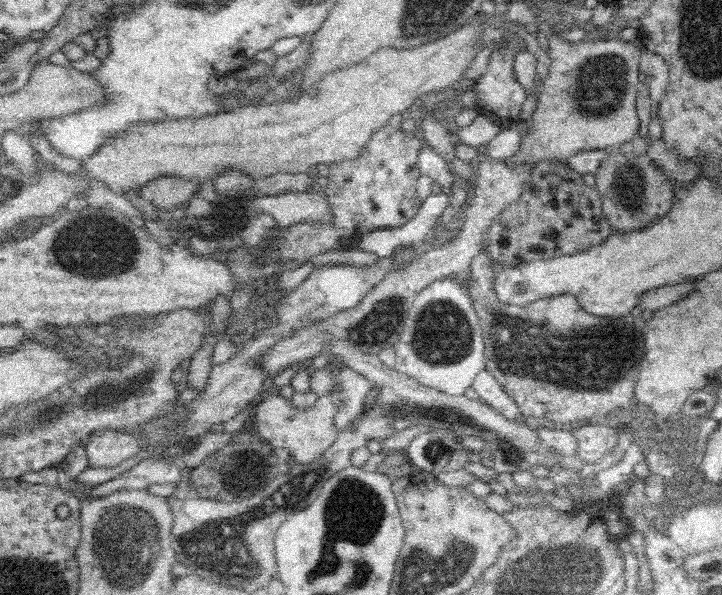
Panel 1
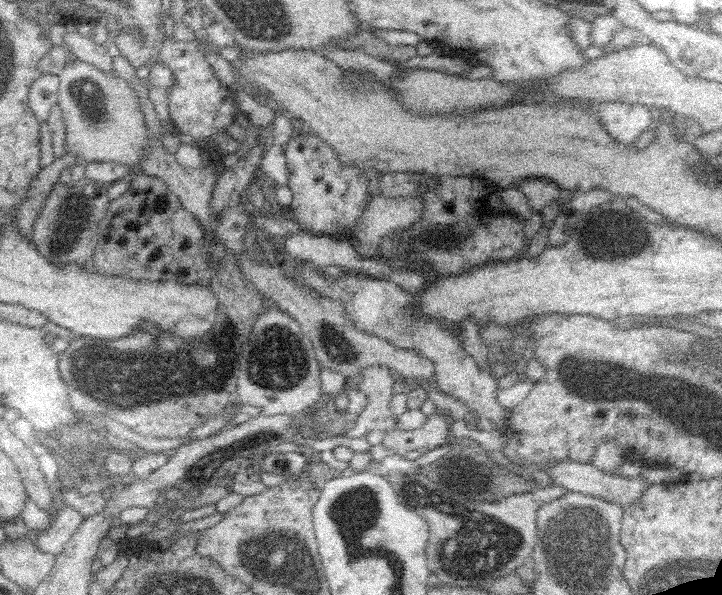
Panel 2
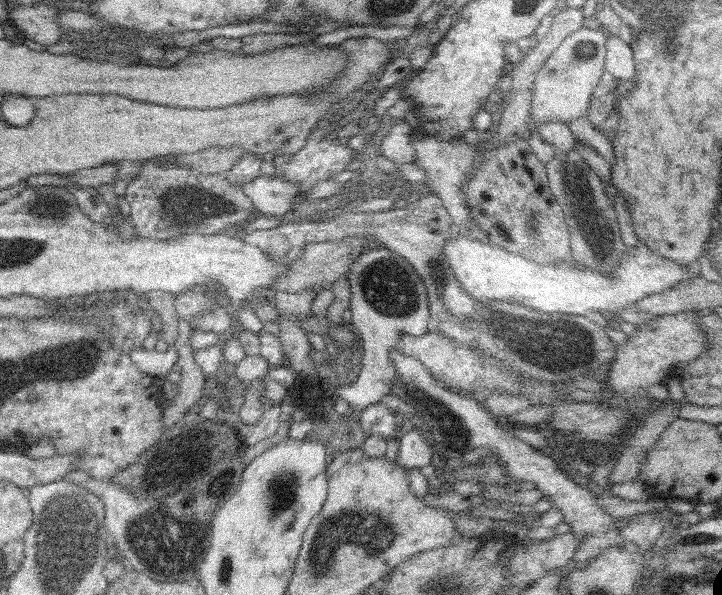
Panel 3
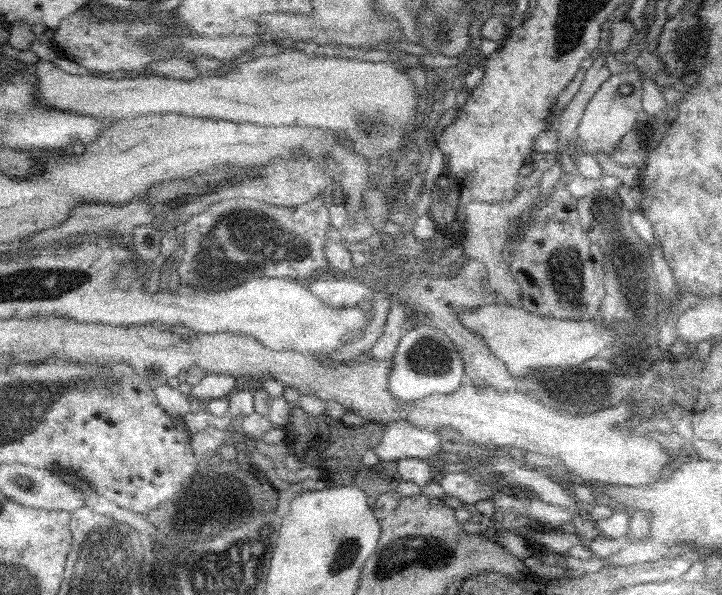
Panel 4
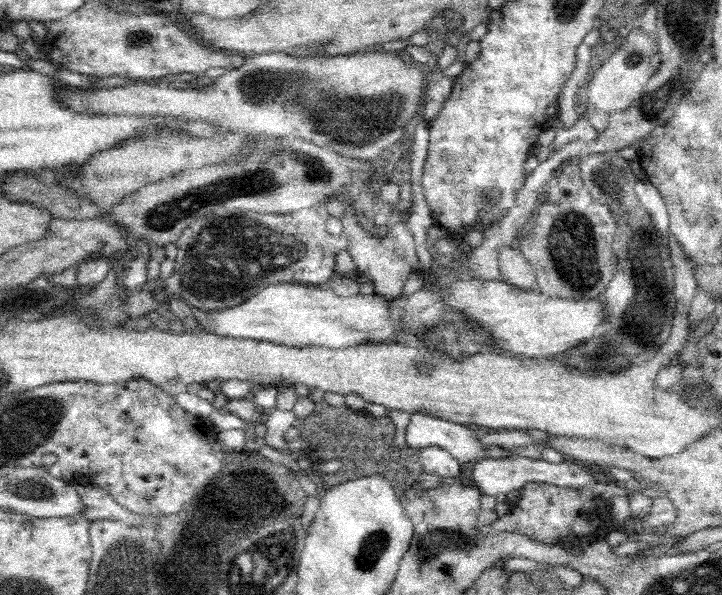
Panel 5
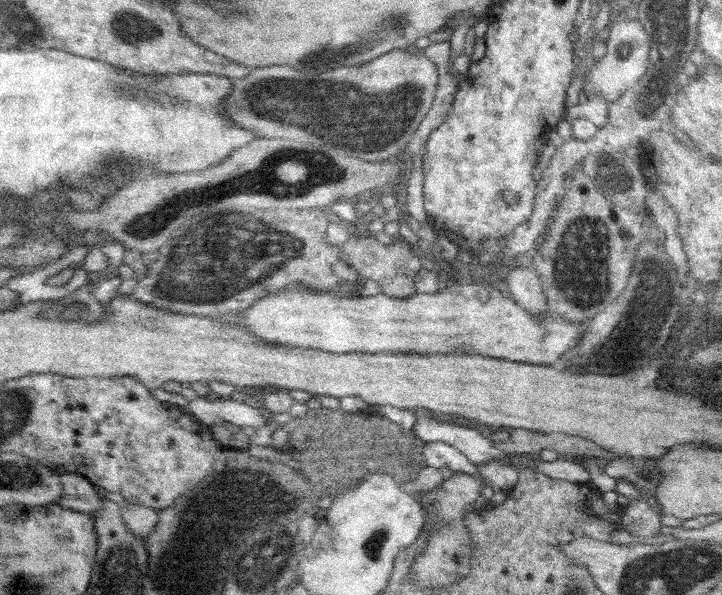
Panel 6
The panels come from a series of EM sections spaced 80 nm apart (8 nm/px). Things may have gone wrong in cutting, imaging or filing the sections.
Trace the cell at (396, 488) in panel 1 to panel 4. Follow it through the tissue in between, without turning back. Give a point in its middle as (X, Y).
(421, 551)

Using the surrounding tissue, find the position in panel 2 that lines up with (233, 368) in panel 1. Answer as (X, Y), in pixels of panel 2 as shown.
(478, 375)

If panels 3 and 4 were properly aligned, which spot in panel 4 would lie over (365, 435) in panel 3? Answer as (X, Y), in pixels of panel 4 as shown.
(401, 477)

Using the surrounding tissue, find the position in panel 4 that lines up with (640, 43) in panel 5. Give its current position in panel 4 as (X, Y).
(638, 71)

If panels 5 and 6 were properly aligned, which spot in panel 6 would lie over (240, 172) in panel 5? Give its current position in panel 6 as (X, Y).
(243, 172)

